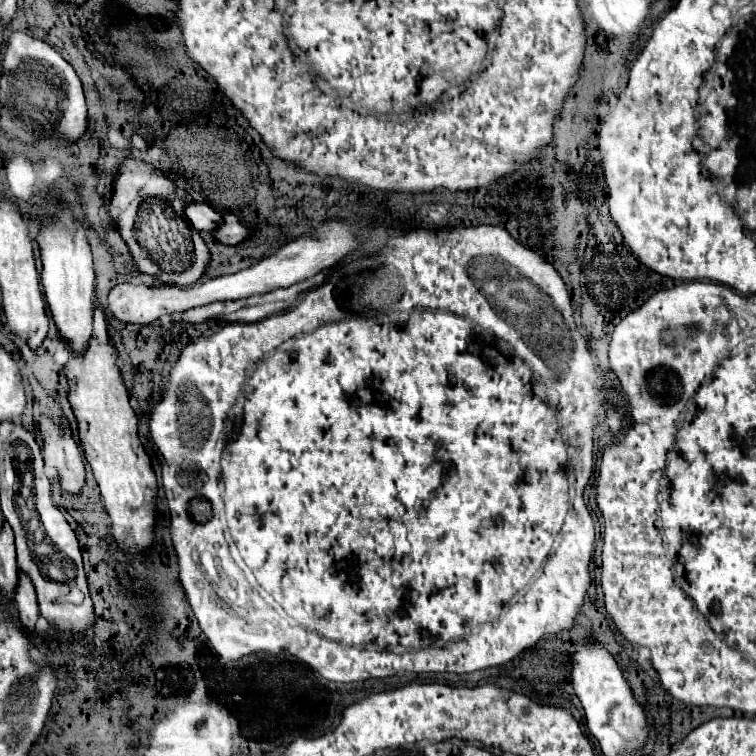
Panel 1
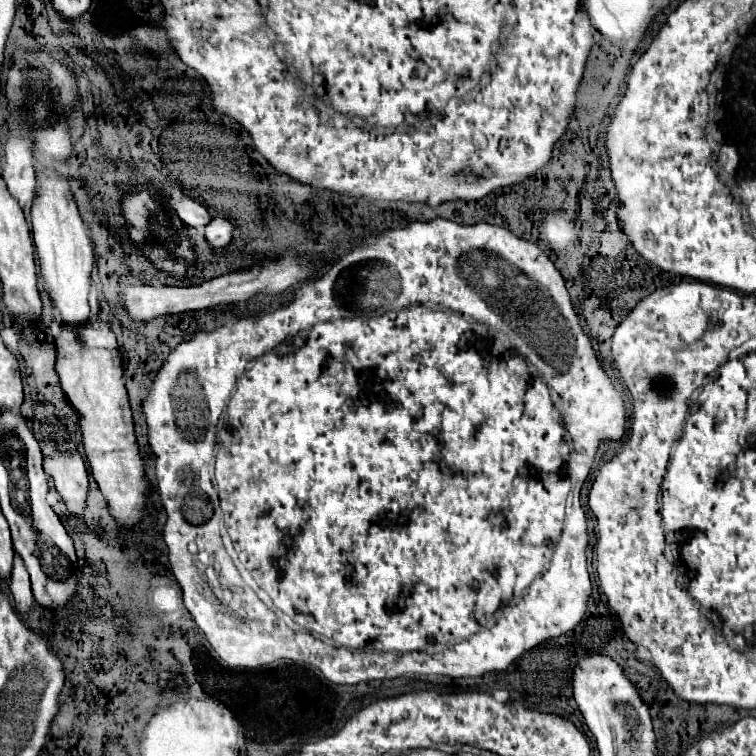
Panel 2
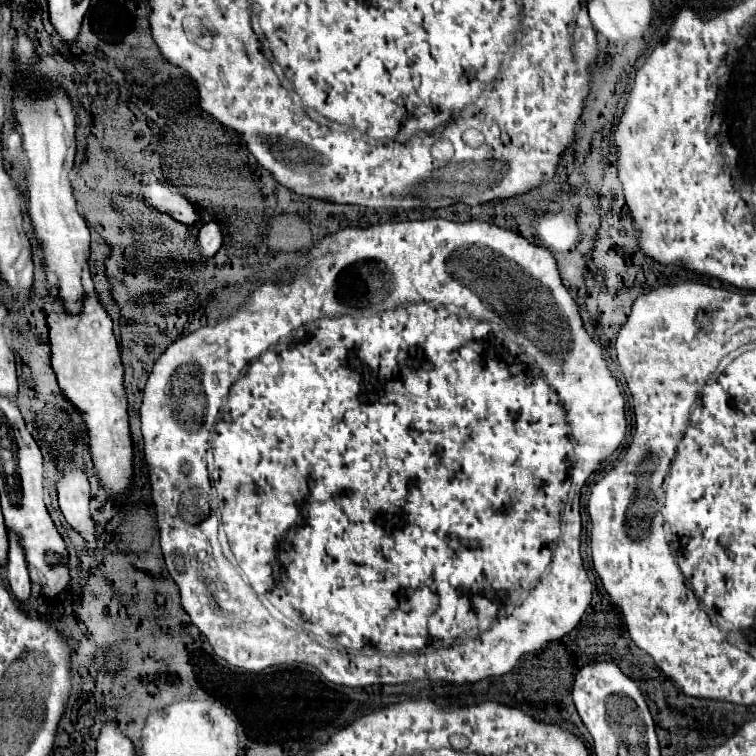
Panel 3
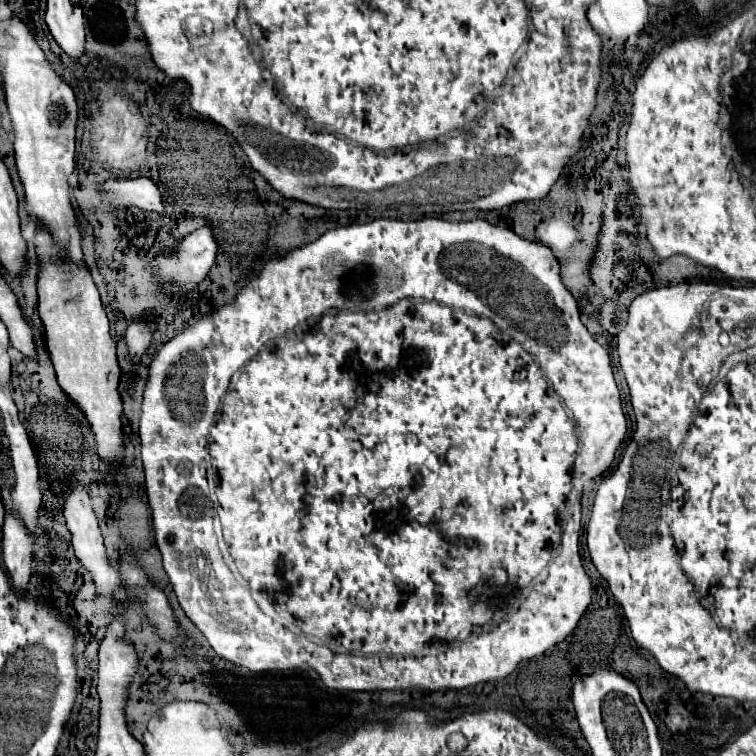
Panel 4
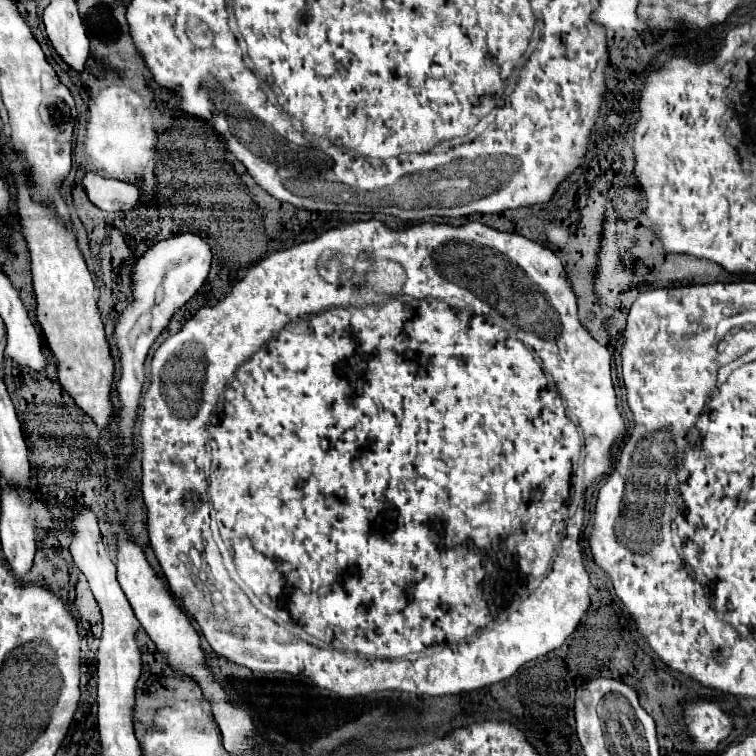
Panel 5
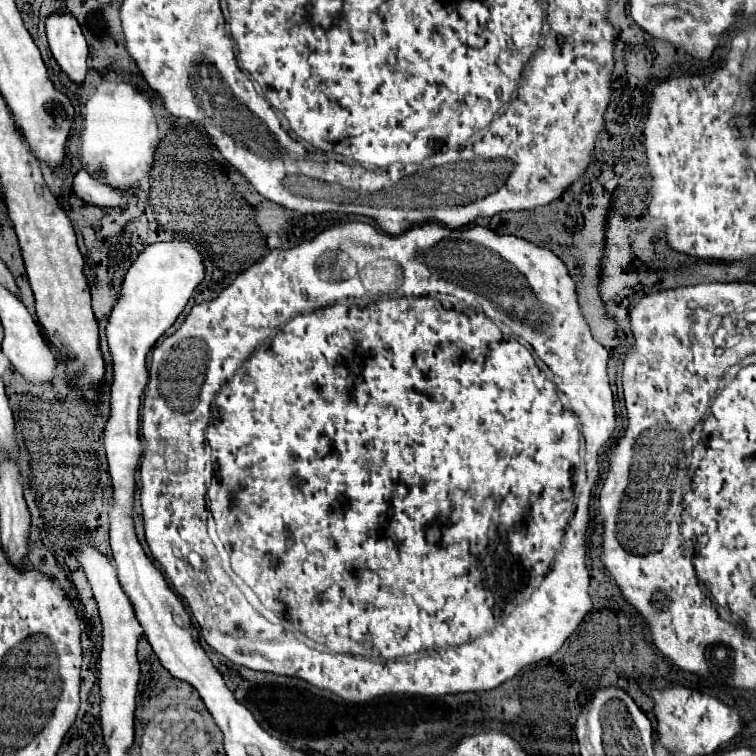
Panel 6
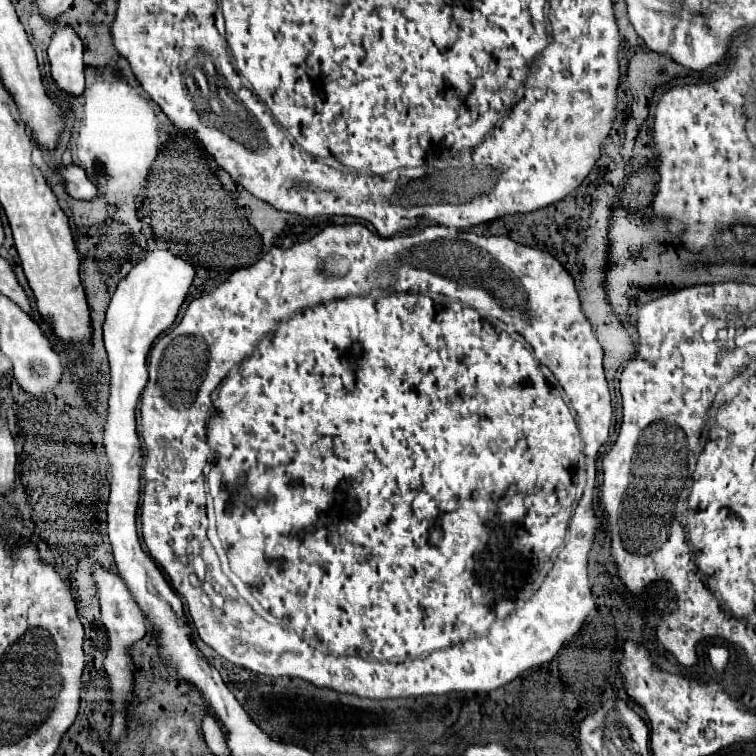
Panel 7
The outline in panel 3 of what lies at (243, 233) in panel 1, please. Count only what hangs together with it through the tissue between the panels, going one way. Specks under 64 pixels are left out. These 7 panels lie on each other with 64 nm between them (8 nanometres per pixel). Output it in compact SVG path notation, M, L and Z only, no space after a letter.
M210 220L206 222L202 228L200 228L200 250L202 250L202 260L208 260L212 258L220 246L222 246L222 240L224 240L224 234L222 234L222 228L216 220Z

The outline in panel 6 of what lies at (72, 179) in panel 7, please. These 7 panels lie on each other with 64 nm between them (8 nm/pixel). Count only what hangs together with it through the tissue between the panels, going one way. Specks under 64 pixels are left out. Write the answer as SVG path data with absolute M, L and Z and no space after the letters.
M80 170L74 176L74 194L82 198L84 202L100 206L100 208L120 208L130 198L128 192L122 192L110 184L96 180L86 170Z

